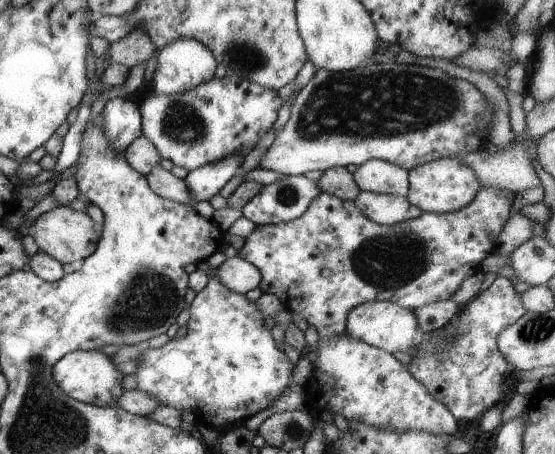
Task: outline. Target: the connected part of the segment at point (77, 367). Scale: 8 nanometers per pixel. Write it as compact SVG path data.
M75 350L58 359L51 370L57 387L71 399L104 408L114 407L125 391L120 386L123 374L115 367L111 358L99 350Z

